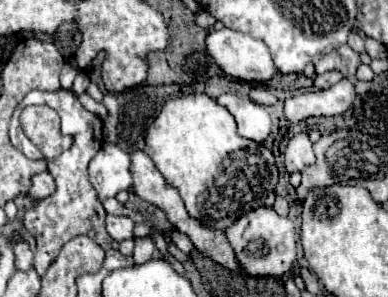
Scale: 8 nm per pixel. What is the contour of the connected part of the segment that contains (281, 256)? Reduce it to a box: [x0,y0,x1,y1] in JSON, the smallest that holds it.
[226,207,296,277]

